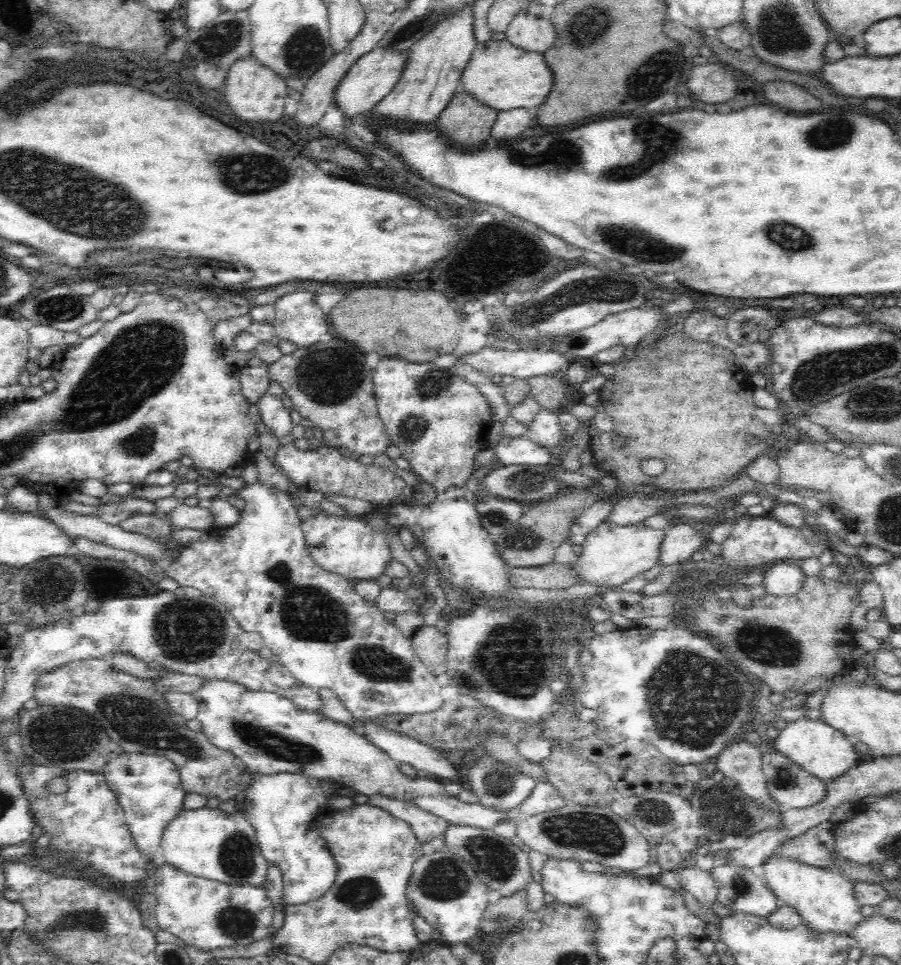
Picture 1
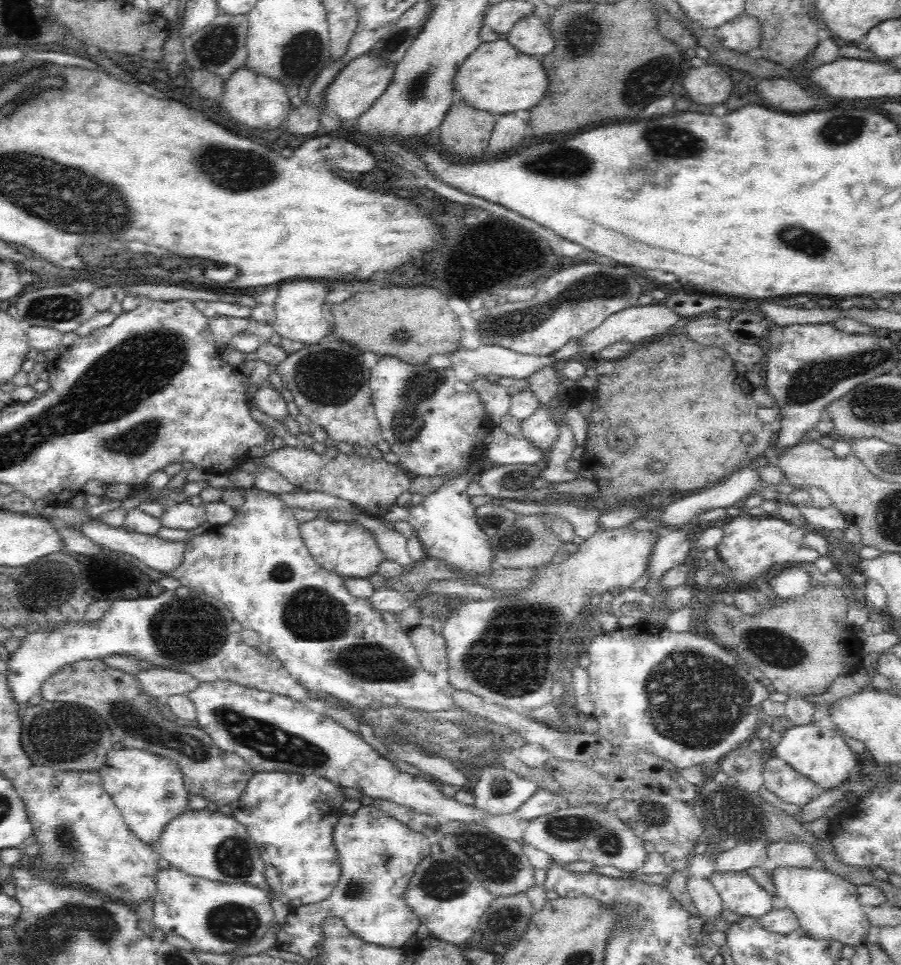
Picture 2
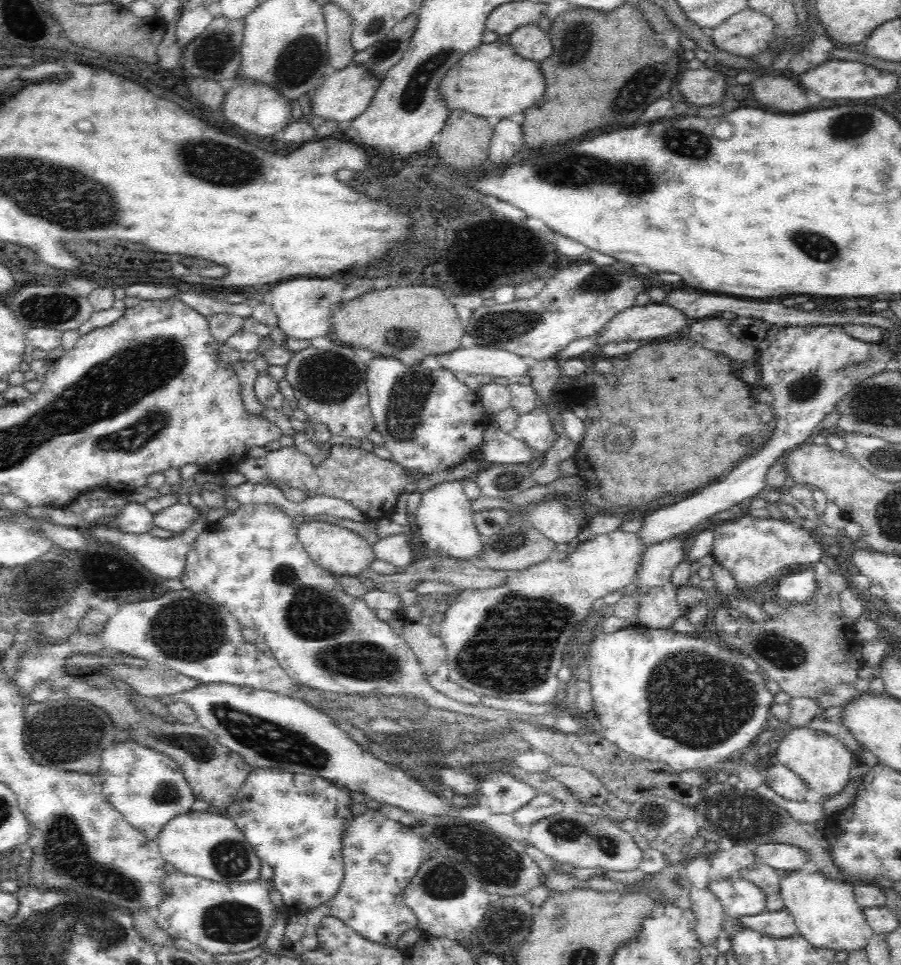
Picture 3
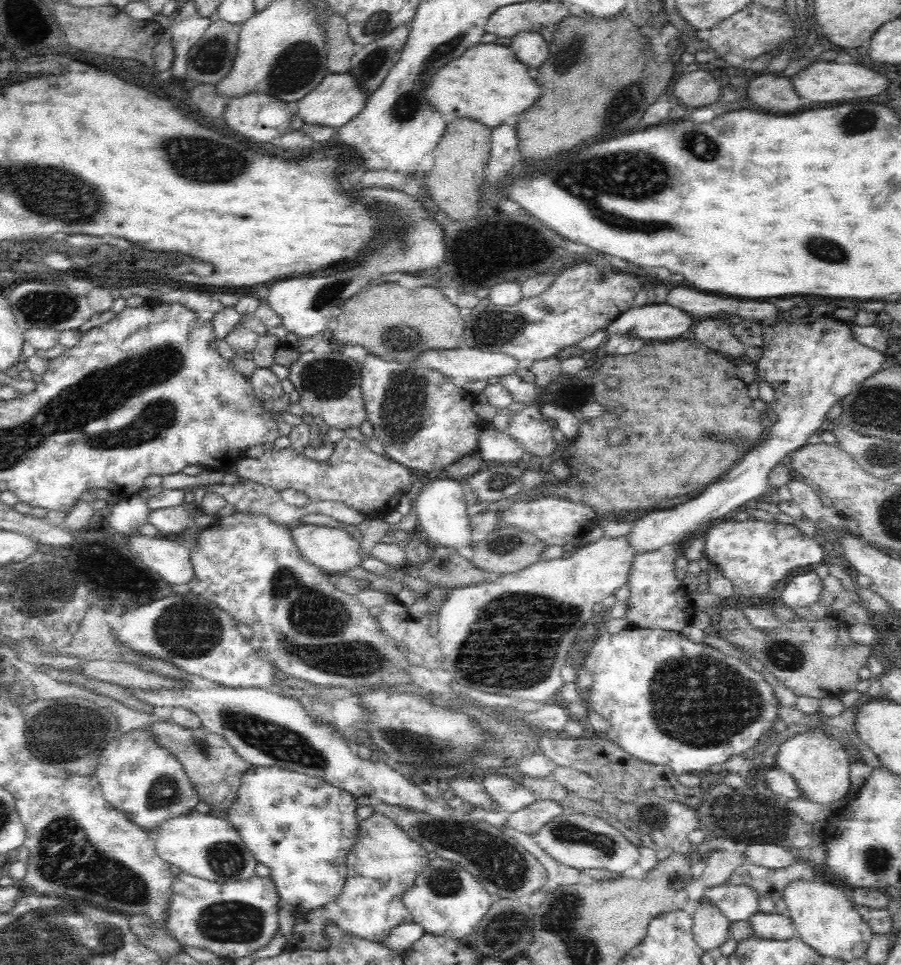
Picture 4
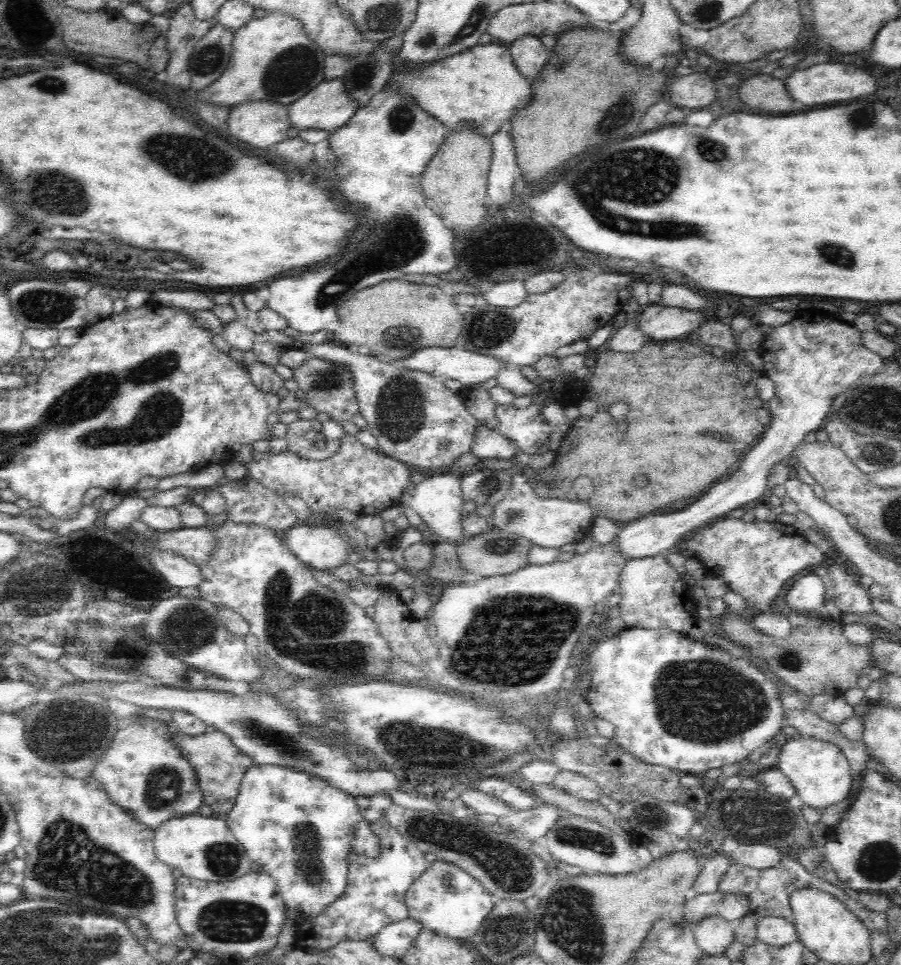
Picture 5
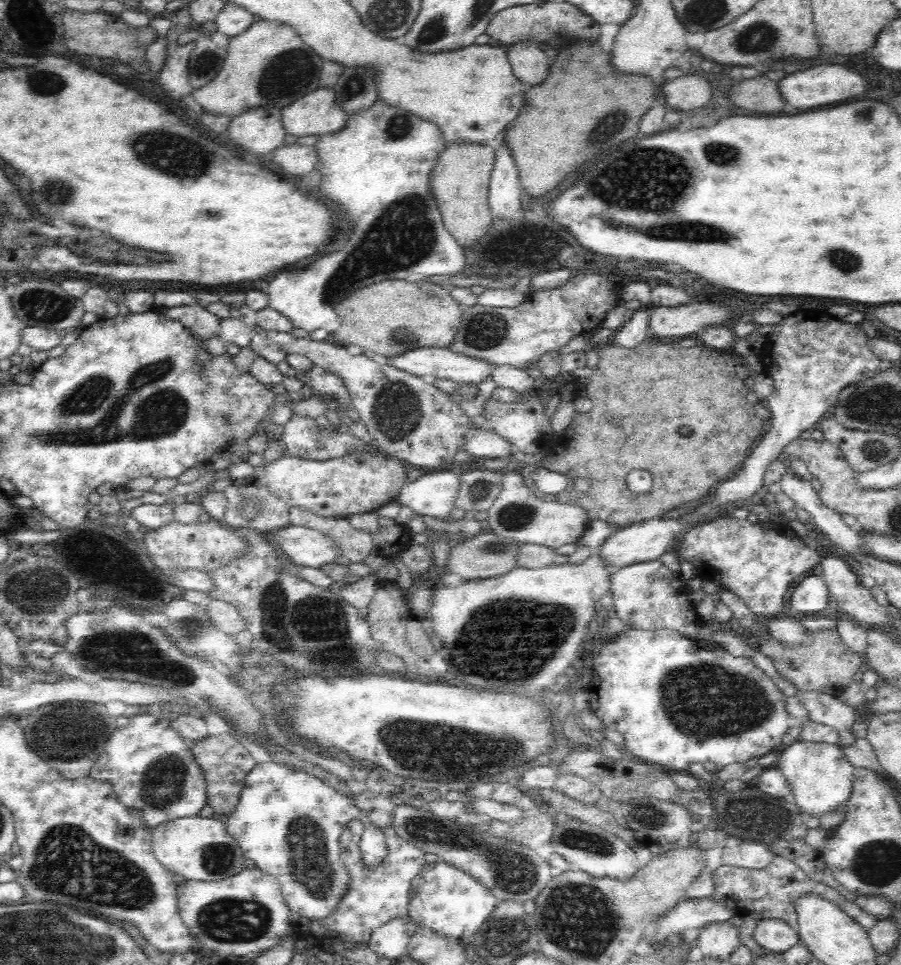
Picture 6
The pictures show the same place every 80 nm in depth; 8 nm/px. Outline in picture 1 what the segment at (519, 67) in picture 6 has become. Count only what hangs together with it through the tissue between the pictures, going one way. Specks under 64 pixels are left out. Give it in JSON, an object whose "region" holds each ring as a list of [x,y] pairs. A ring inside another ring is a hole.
{"region":[[[534,2],[513,18],[505,33],[506,40],[512,45],[541,55],[555,45],[557,37],[552,21],[542,14],[542,5]]]}

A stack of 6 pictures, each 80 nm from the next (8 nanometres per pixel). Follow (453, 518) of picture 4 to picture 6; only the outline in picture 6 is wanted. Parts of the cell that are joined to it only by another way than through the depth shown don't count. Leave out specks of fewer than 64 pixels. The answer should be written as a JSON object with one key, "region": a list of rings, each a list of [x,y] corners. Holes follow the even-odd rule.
{"region":[[[450,468],[423,470],[416,480],[407,481],[396,502],[410,507],[418,514],[453,520],[459,475]]]}

